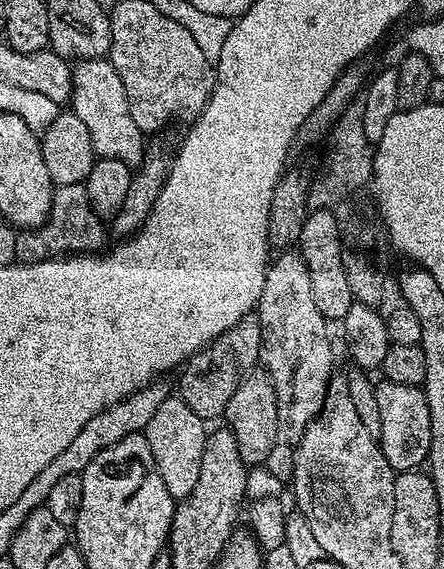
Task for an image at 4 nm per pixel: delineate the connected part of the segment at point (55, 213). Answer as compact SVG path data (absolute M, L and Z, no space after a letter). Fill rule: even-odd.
M85 183L60 184L55 187L52 206L48 218L38 228L28 228L18 232L16 250L18 260L33 262L49 260L63 254L94 254L108 237L108 228L103 217L92 210Z

